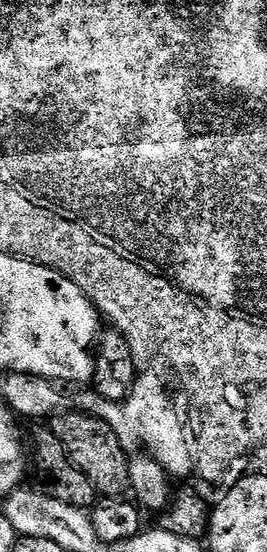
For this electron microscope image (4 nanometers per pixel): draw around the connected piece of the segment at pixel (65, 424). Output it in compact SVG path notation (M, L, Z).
M66 410L52 417L52 424L51 434L60 440L65 455L72 460L76 468L83 470L83 474L87 474L87 478L91 478L91 482L102 497L117 498L125 494L121 492L130 491L130 457L125 456L126 445L121 443L119 434L115 434L115 430L107 426L107 422L89 416L85 412Z

